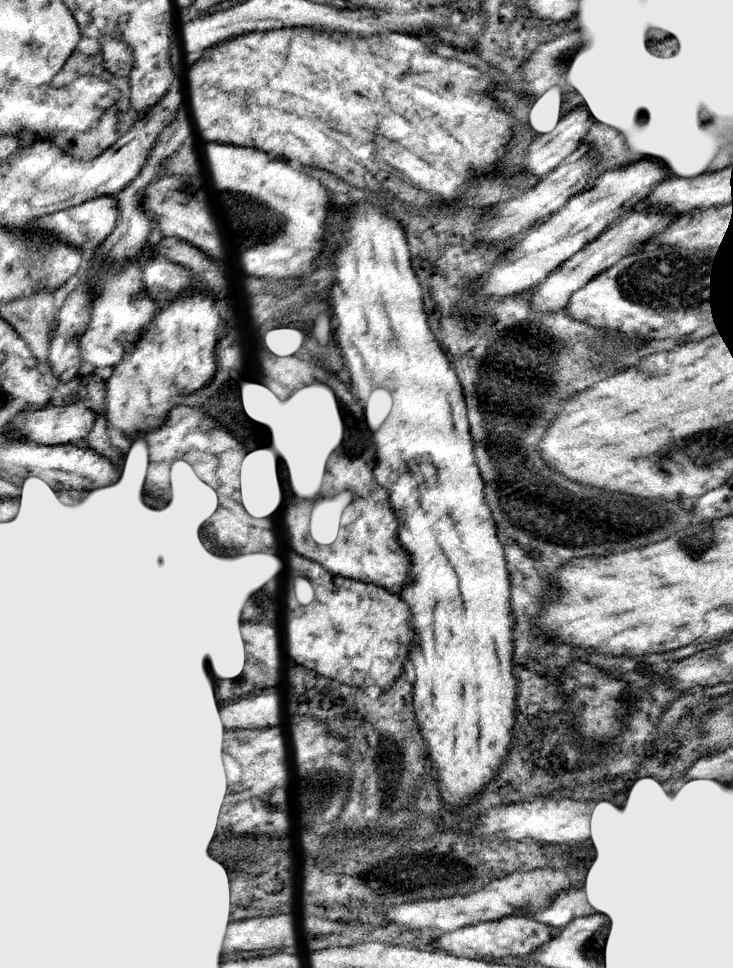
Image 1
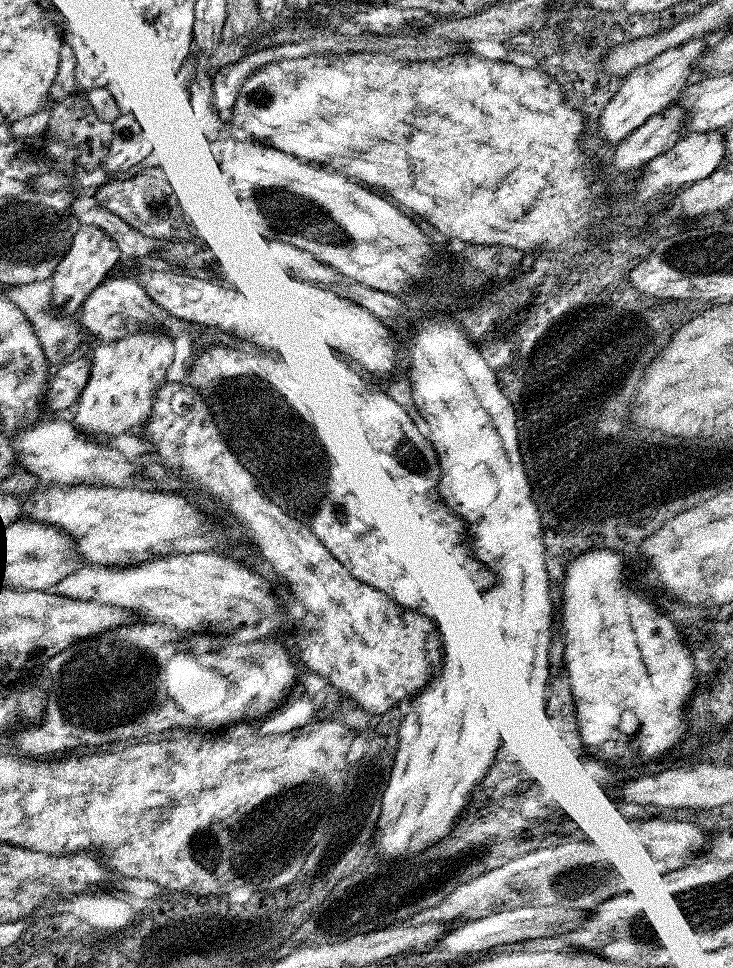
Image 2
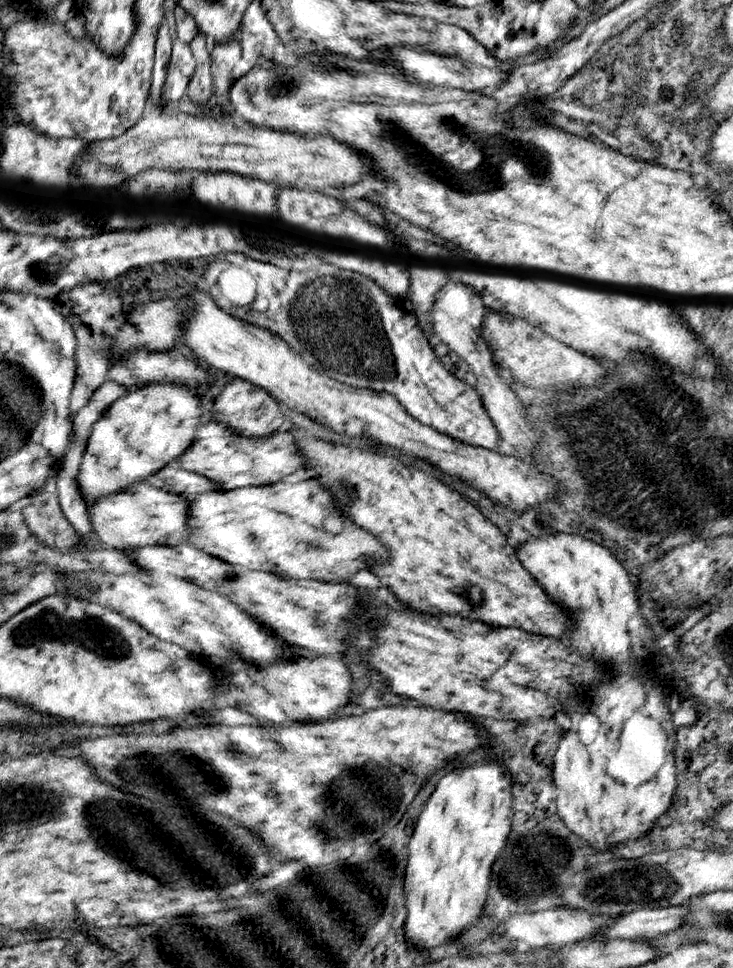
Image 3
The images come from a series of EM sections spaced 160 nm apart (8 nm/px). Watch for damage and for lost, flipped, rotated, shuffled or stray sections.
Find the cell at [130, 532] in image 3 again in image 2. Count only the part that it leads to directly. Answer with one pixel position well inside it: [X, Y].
[24, 555]

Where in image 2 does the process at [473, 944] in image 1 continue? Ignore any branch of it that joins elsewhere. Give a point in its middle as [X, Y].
[516, 925]

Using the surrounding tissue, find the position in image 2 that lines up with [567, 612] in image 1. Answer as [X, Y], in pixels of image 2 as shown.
[598, 589]

